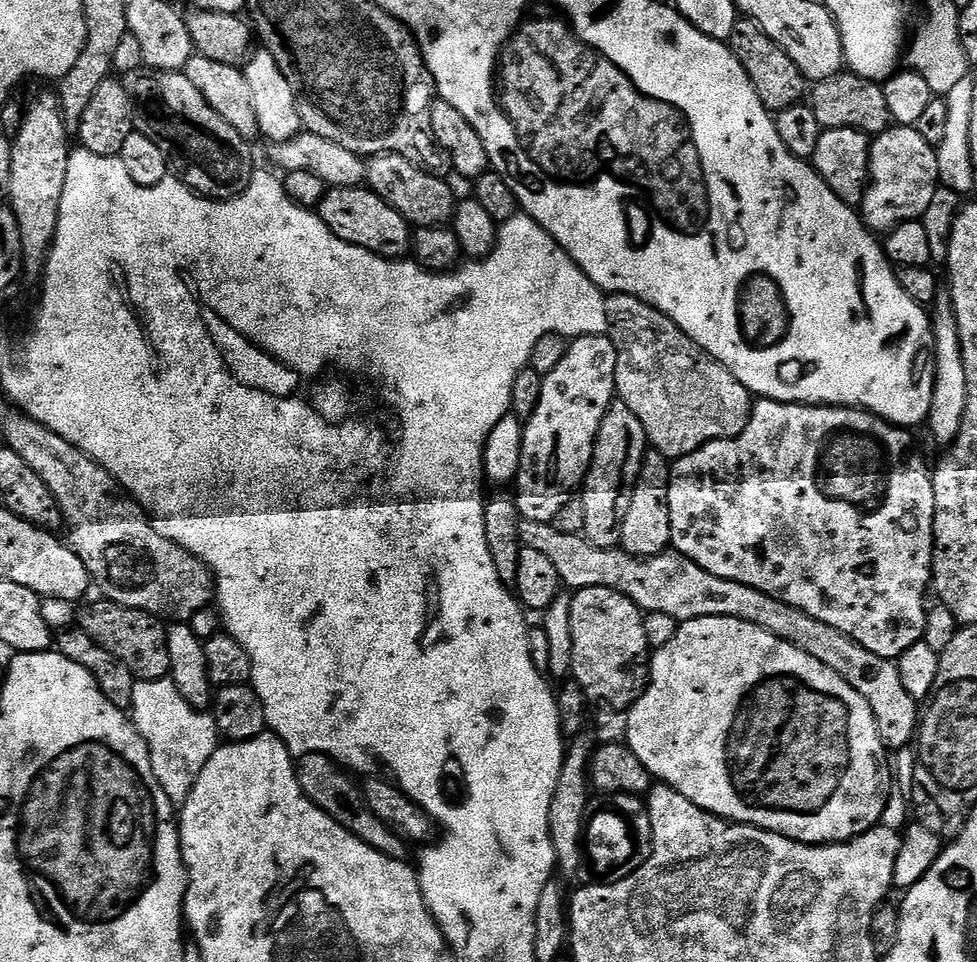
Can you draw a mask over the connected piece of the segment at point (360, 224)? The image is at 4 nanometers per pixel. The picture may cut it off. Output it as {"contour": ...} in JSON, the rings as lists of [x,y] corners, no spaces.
{"contour":[[[367,186],[359,188],[329,187],[318,209],[320,221],[342,242],[370,250],[388,260],[398,260],[409,255],[414,235],[413,225],[394,206],[387,204],[379,194]]]}

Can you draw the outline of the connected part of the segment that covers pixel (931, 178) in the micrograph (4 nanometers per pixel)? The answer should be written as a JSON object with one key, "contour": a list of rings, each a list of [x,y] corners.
{"contour":[[[914,126],[887,128],[885,132],[881,132],[872,140],[868,175],[868,193],[858,206],[858,212],[865,226],[876,234],[887,234],[900,224],[920,220],[930,209],[936,189],[941,187],[936,149],[930,146],[930,142],[926,142],[926,138],[922,138],[922,134],[918,134]]]}

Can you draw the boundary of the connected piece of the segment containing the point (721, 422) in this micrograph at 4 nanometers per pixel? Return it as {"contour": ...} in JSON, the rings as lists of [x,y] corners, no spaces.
{"contour":[[[614,292],[605,299],[604,305],[606,306],[606,318],[608,319],[607,335],[611,336],[616,347],[616,353],[618,354],[616,395],[625,406],[630,410],[634,410],[634,418],[638,418],[638,422],[642,422],[642,430],[646,430],[648,443],[655,451],[662,453],[668,461],[675,462],[682,459],[686,454],[694,454],[694,450],[698,450],[710,442],[714,442],[715,440],[729,440],[738,434],[742,434],[742,430],[746,430],[748,419],[752,417],[754,397],[746,386],[742,386],[742,382],[738,382],[738,378],[734,378],[734,374],[730,374],[730,370],[726,370],[726,366],[722,366],[710,354],[702,351],[669,316],[662,314],[654,306],[642,302],[637,296],[627,296],[626,294]]]}

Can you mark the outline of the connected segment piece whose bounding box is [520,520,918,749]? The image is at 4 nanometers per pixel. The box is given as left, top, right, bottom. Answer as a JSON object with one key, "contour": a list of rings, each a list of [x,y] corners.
{"contour":[[[524,520],[520,525],[521,545],[530,550],[539,550],[554,562],[561,585],[582,588],[609,588],[621,592],[640,607],[645,614],[664,614],[677,622],[698,620],[707,616],[738,618],[774,634],[779,640],[801,648],[820,664],[835,672],[857,697],[868,705],[876,717],[880,736],[889,749],[904,748],[913,743],[918,732],[918,706],[906,694],[900,681],[900,670],[895,663],[885,662],[873,652],[867,652],[861,644],[855,644],[844,636],[806,615],[797,608],[791,608],[773,596],[767,596],[757,588],[723,580],[698,566],[690,558],[681,556],[675,550],[663,552],[660,556],[641,558],[615,548],[596,548],[583,535],[566,534],[556,528],[555,523],[543,524]]]}

